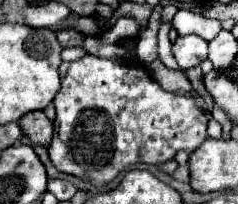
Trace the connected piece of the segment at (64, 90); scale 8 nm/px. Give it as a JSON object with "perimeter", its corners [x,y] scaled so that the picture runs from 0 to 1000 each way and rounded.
{"perimeter":[[[366,265],[324,304],[265,304],[248,353],[256,441],[223,490],[239,539],[231,667],[206,716],[206,775],[248,843],[324,863],[391,912],[441,912],[550,804],[685,804],[727,784],[752,735],[811,745],[870,676],[870,569],[819,520],[811,471],[693,451],[601,314],[584,328]]]}

